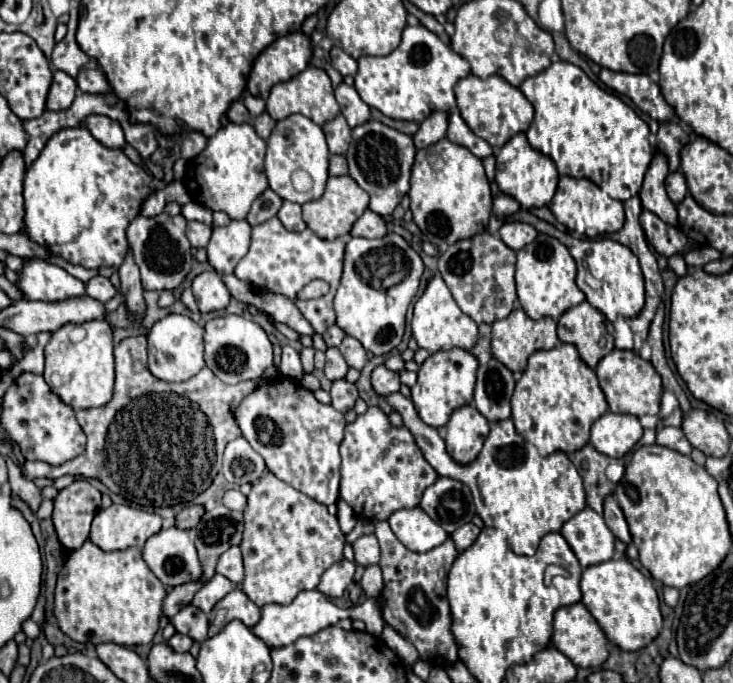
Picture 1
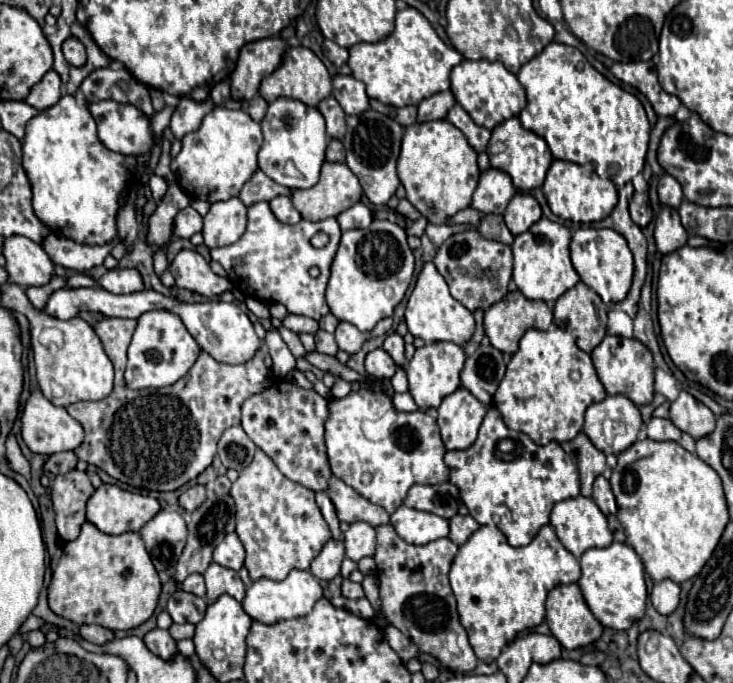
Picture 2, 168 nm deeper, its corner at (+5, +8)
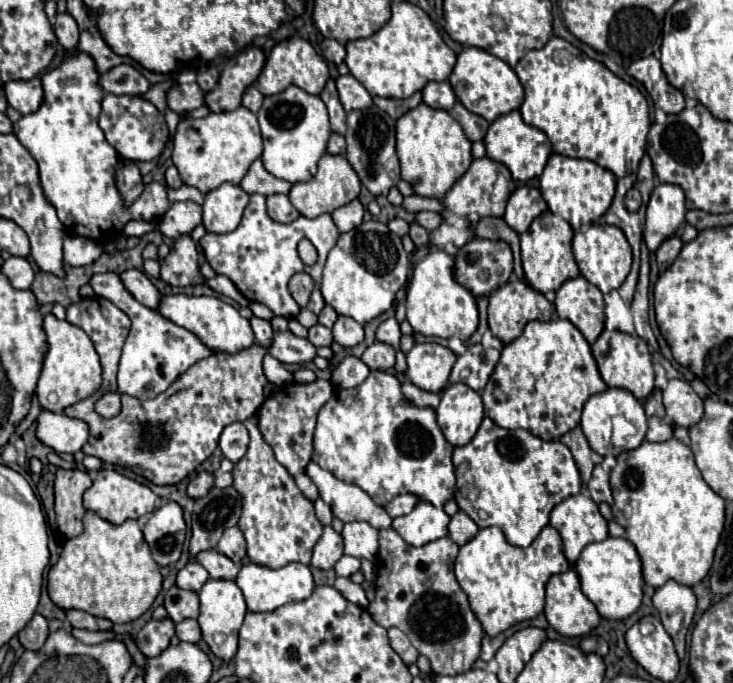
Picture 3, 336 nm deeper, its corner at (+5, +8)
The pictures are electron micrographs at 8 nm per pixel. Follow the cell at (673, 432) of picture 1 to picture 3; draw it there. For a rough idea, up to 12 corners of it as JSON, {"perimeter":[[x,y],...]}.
{"perimeter":[[648,419],[648,441],[672,439],[670,419]]}

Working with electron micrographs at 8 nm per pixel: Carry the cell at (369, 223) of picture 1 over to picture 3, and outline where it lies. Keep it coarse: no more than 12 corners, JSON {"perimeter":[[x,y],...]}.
{"perimeter":[[350,201],[334,209],[338,231],[350,231],[362,223],[362,203]]}

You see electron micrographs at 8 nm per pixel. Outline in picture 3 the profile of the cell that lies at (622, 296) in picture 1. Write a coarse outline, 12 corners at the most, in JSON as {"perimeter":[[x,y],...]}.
{"perimeter":[[616,225],[578,231],[580,273],[602,293],[628,277],[632,249]]}

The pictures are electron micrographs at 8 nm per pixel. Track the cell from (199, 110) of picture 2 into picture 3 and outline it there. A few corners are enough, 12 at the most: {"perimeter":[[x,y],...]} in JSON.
{"perimeter":[[196,83],[168,89],[168,107],[176,113],[194,111],[204,103]]}

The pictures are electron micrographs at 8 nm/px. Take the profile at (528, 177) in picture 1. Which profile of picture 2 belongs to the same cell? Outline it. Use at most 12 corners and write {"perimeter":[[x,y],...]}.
{"perimeter":[[518,117],[492,129],[490,165],[520,191],[542,187],[554,161]]}

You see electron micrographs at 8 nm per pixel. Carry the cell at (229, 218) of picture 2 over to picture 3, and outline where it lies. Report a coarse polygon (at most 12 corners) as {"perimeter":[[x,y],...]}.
{"perimeter":[[232,183],[204,195],[204,227],[230,233],[250,195]]}

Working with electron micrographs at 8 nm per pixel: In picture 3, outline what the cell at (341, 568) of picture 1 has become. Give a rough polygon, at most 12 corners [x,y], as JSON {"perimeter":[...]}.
{"perimeter":[[326,525],[314,545],[312,565],[332,569],[342,557],[340,533]]}

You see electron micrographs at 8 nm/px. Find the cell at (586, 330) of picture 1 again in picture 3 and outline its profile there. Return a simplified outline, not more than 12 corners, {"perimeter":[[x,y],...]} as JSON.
{"perimeter":[[584,277],[556,291],[560,319],[588,343],[604,329],[604,299]]}

